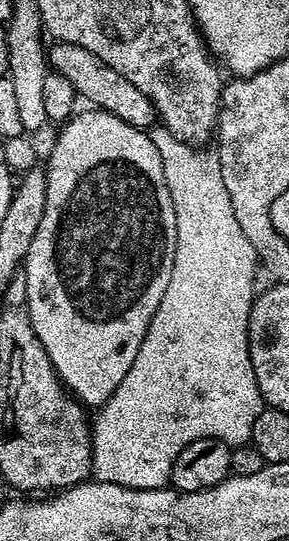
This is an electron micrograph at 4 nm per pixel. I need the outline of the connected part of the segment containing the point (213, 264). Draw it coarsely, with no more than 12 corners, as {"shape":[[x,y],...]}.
{"shape":[[151,128],[170,285],[92,428],[95,482],[244,445],[258,256],[220,161]]}

